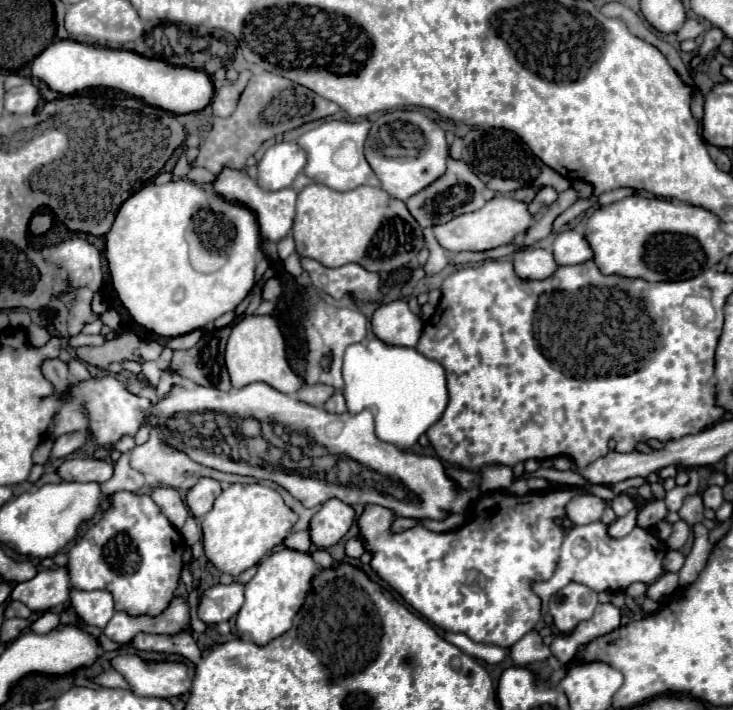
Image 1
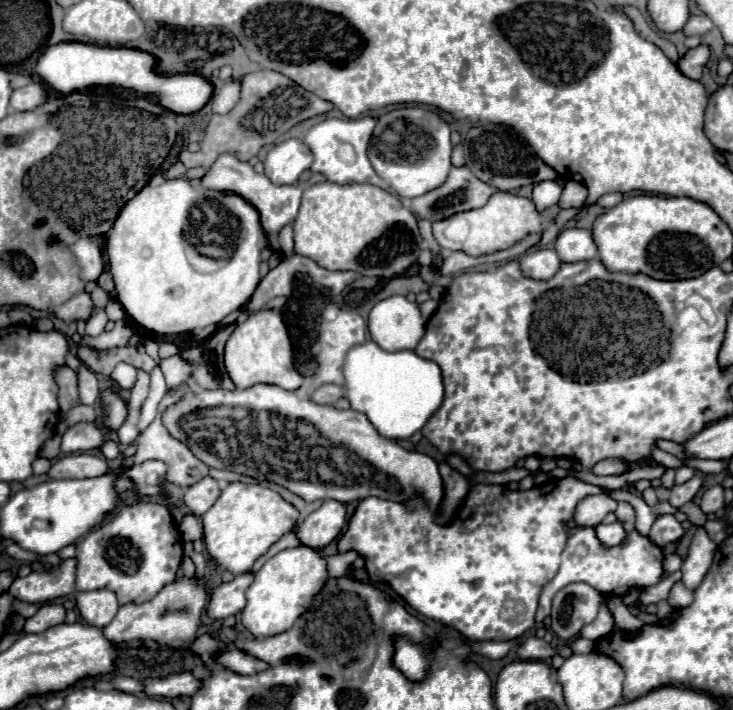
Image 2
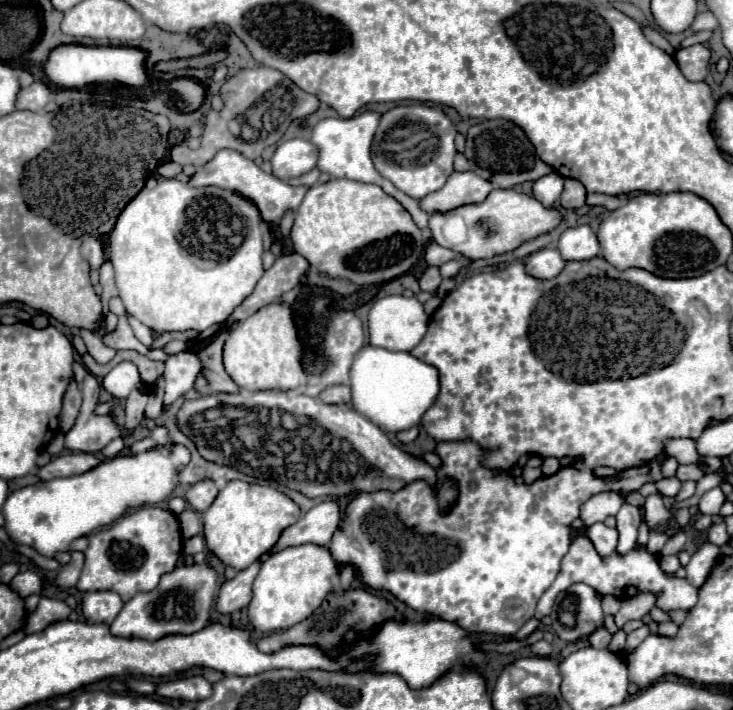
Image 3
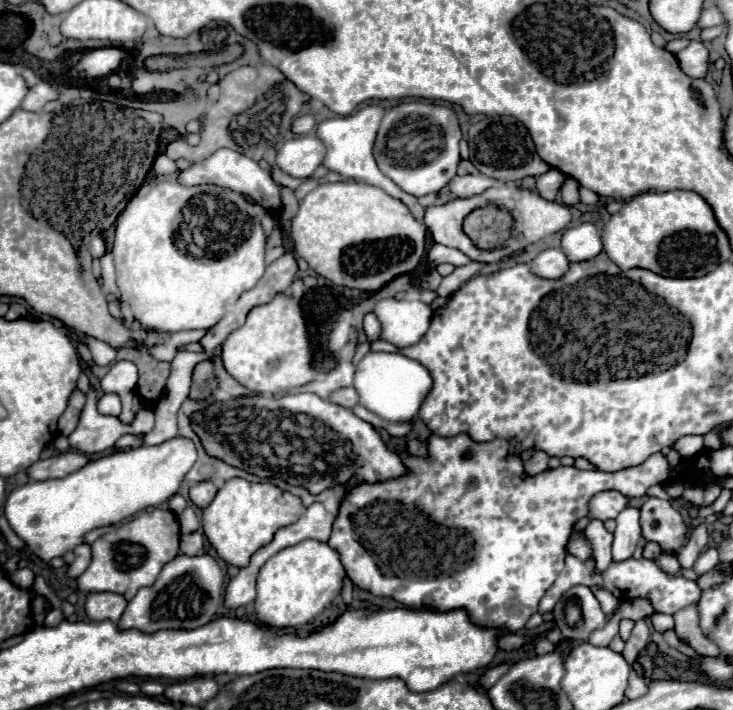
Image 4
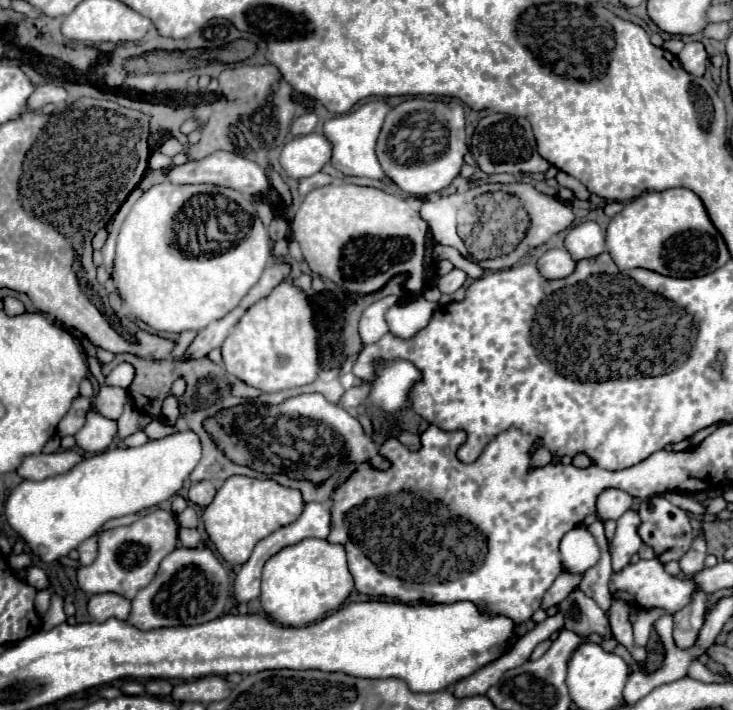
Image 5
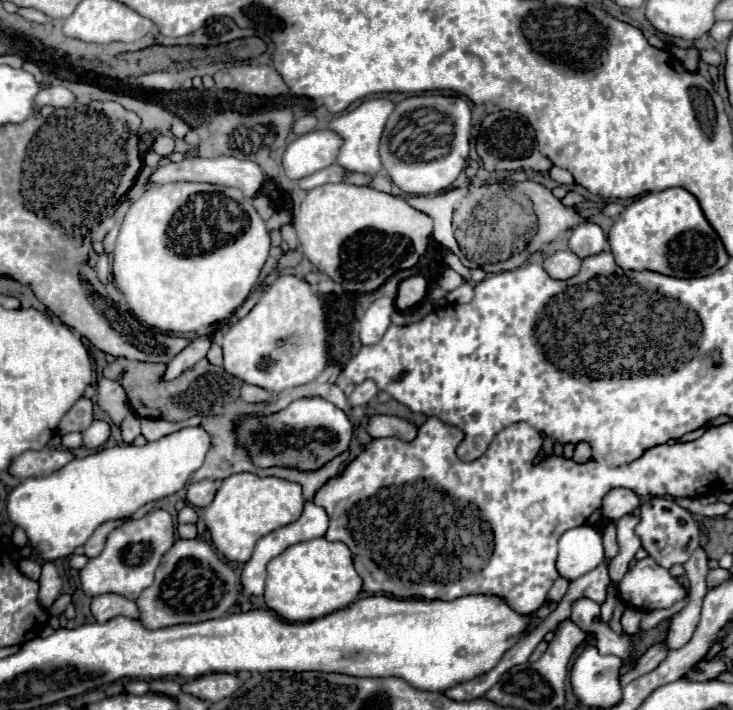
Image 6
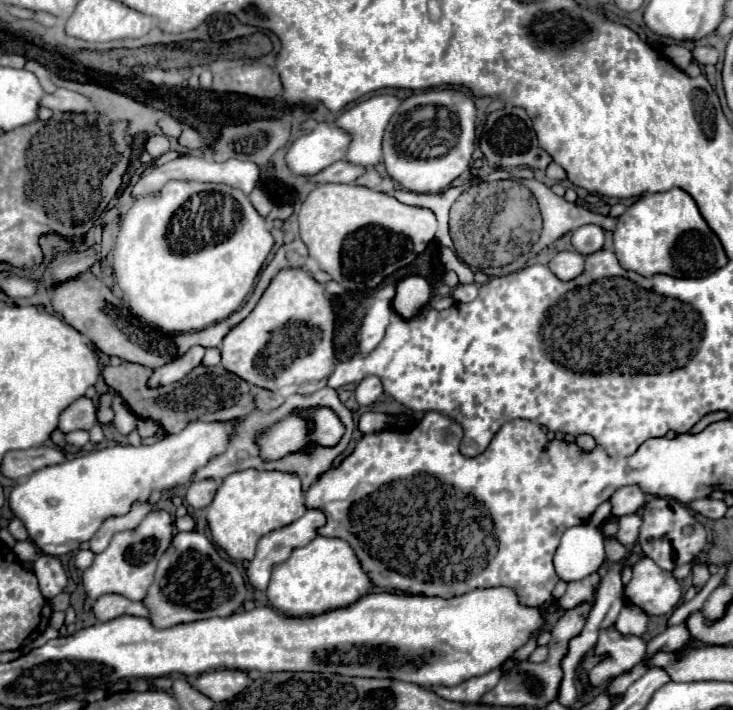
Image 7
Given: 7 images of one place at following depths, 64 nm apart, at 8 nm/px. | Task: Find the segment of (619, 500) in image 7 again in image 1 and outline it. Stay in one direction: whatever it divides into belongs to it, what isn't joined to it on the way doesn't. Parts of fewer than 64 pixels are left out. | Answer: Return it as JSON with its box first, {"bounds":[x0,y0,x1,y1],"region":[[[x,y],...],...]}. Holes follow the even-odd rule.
{"bounds":[566,494,606,526],"region":[[[576,494],[566,504],[566,518],[576,526],[590,524],[600,520],[604,508],[606,508],[606,502],[602,498],[596,498],[590,494]]]}

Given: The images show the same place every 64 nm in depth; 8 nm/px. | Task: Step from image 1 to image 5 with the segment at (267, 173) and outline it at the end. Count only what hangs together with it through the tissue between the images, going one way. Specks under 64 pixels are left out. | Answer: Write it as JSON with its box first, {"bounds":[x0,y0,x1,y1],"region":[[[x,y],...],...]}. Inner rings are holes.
{"bounds":[280,132,332,180],"region":[[[312,132],[284,144],[280,152],[280,166],[290,178],[300,180],[316,174],[324,164],[330,162],[330,156],[332,144],[324,134]]]}

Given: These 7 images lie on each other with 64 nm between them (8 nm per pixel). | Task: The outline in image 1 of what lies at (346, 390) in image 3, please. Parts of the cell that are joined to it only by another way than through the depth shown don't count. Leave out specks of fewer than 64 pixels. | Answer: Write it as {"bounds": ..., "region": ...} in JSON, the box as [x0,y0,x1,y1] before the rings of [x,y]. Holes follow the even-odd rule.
{"bounds":[296,384,334,406],"region":[[[306,384],[296,392],[298,400],[302,400],[306,404],[312,404],[312,406],[322,406],[332,394],[334,394],[334,388],[326,386],[326,384],[314,384],[314,386]]]}

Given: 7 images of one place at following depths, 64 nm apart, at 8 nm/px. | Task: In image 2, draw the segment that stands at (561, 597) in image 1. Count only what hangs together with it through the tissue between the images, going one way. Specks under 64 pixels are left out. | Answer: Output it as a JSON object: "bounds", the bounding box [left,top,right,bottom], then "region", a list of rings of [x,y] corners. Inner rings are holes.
{"bounds":[552,582,602,640],"region":[[[582,582],[568,584],[552,600],[552,630],[558,634],[560,640],[576,638],[580,634],[582,626],[590,624],[596,618],[600,604],[602,604],[602,594],[596,592],[592,586],[582,584]]]}

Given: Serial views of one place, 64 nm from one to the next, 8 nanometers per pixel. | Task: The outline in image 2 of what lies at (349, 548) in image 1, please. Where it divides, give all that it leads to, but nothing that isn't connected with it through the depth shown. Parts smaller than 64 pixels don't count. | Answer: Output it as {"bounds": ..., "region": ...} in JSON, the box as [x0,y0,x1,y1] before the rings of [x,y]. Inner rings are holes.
{"bounds":[327,550,357,578],"region":[[[350,550],[344,554],[337,554],[327,557],[327,569],[328,573],[333,578],[339,578],[343,576],[357,558],[357,552]]]}

